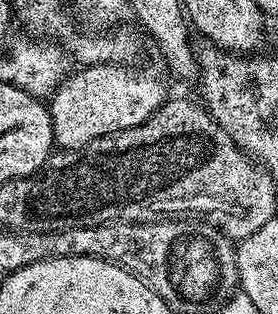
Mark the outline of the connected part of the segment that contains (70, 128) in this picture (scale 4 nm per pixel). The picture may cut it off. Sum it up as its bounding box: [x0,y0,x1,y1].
[48,65,168,150]

